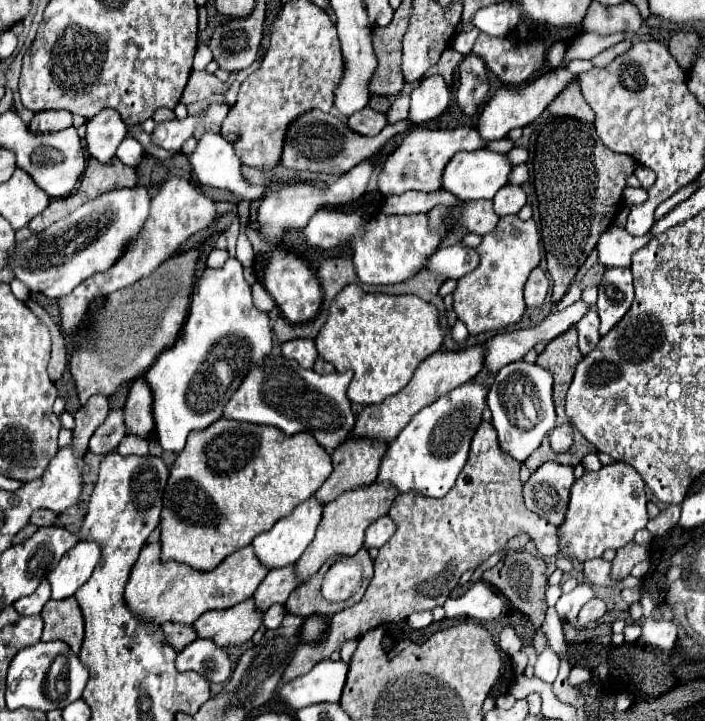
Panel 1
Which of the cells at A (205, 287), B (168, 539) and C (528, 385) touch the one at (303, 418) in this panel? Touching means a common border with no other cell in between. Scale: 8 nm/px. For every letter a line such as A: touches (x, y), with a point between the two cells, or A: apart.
A: touches (240, 384)
B: touches (280, 430)
C: apart

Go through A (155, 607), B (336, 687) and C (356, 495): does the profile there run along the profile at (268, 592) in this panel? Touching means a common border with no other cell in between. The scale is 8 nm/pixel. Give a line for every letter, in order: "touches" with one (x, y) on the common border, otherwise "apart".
A: touches (260, 583)
B: apart
C: touches (296, 573)

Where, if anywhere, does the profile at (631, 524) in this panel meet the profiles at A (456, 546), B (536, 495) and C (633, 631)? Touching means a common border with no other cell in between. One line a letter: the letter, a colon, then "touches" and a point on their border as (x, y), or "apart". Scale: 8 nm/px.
A: touches (559, 542)
B: touches (568, 503)
C: apart

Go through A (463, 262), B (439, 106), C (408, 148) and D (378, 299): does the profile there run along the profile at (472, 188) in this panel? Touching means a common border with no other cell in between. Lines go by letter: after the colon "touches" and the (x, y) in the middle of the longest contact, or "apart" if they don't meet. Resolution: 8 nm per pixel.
A: apart
B: apart
C: touches (453, 156)
D: apart

